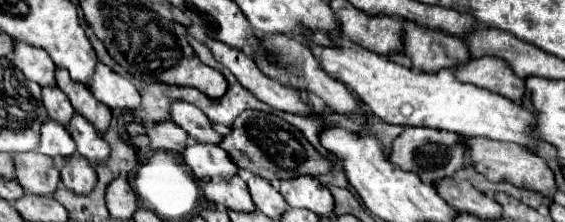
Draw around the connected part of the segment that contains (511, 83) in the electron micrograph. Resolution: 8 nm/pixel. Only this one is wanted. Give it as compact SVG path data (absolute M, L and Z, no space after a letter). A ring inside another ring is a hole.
M468 59L454 67L454 75L458 81L490 89L514 103L520 103L524 97L524 81L512 75L510 67L500 59Z

